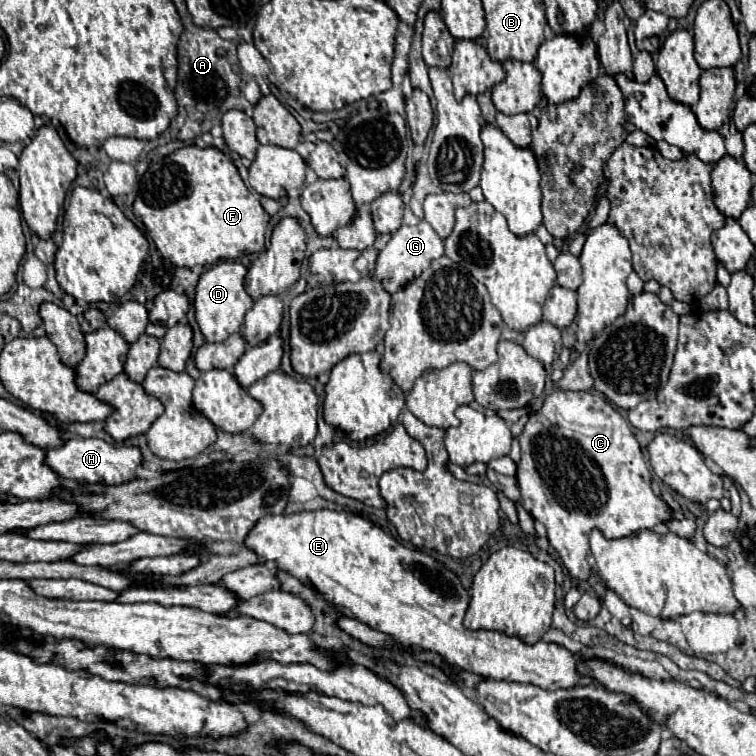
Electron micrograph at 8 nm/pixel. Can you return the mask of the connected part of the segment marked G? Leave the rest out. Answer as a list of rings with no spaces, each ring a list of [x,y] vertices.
[[[419,221],[417,225],[401,225],[399,231],[391,235],[385,249],[379,251],[371,277],[377,277],[377,281],[385,285],[385,291],[395,293],[399,287],[417,279],[429,267],[429,263],[441,255],[443,255],[443,241],[427,221]]]

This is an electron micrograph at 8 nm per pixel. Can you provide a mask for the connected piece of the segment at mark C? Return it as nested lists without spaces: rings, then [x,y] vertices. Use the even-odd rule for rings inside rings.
[[[561,389],[553,391],[545,399],[543,407],[539,411],[531,413],[523,433],[519,435],[519,445],[521,445],[521,463],[517,467],[517,485],[521,489],[523,507],[531,513],[533,519],[537,519],[537,521],[541,521],[545,525],[547,539],[553,545],[553,549],[559,553],[559,559],[561,559],[561,563],[563,563],[563,567],[565,567],[565,571],[567,571],[567,575],[571,579],[587,581],[593,575],[593,569],[587,563],[587,543],[589,543],[589,533],[593,529],[599,529],[605,539],[619,539],[619,537],[629,537],[629,535],[633,535],[633,533],[637,533],[641,529],[653,529],[657,523],[665,523],[665,521],[669,521],[673,517],[669,505],[663,499],[657,499],[657,495],[651,489],[651,471],[649,471],[649,467],[647,467],[647,463],[645,463],[645,459],[641,455],[641,447],[639,447],[639,443],[637,443],[637,439],[635,439],[635,435],[633,435],[633,431],[629,427],[629,421],[601,393],[595,393],[595,391],[591,391],[591,393],[585,393],[585,391],[561,391]]]

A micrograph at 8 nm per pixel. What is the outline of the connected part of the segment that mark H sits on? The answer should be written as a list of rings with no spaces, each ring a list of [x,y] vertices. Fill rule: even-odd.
[[[69,437],[59,447],[45,451],[45,465],[49,465],[49,469],[53,469],[63,479],[119,485],[135,477],[135,469],[141,465],[141,451],[137,447],[127,447],[127,445],[109,445],[103,439],[95,437],[91,439]]]

